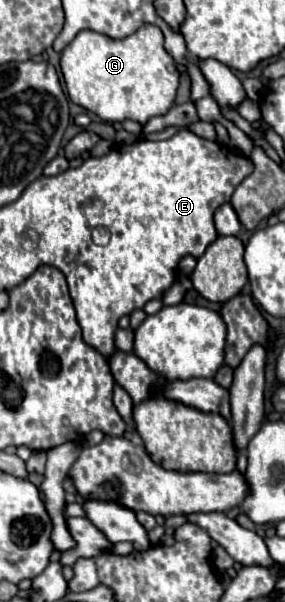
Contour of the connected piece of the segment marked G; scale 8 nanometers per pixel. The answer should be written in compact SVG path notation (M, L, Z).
M152 24L142 26L124 40L110 40L84 30L64 48L60 66L70 100L98 114L104 122L134 120L146 124L148 118L164 116L176 100L180 72L174 58L166 54L160 28Z

